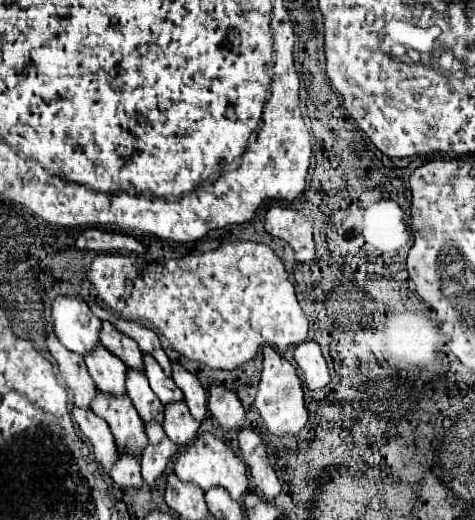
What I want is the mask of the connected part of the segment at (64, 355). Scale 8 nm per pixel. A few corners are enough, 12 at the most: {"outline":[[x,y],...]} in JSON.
{"outline":[[56,335],[46,345],[78,407],[90,405],[96,385],[82,355]]}

